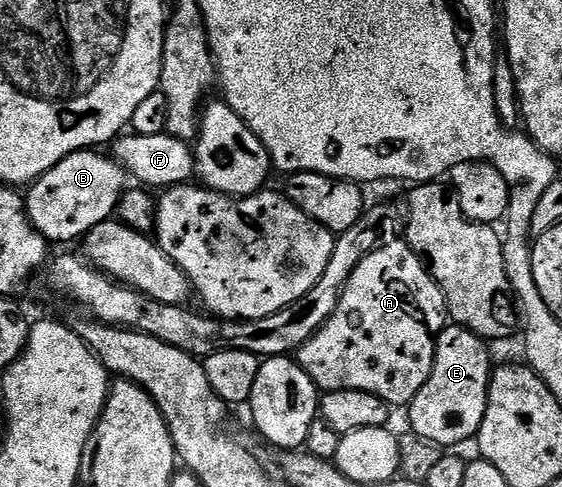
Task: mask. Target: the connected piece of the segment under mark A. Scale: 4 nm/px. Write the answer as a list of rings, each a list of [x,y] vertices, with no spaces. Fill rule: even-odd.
[[[397,238],[394,242],[366,254],[366,258],[362,258],[362,262],[358,262],[358,266],[354,266],[354,274],[350,274],[334,314],[330,314],[327,322],[294,353],[294,359],[316,383],[321,393],[337,392],[343,388],[346,390],[362,390],[366,394],[374,394],[378,398],[382,398],[390,406],[396,406],[396,404],[407,406],[412,403],[412,399],[416,397],[418,390],[422,390],[422,386],[426,386],[426,378],[430,378],[430,370],[434,366],[434,358],[436,357],[436,337],[444,331],[448,319],[448,303],[444,300],[444,295],[436,284],[436,279],[428,271],[427,263],[421,260],[416,255],[416,251],[403,239]]]

